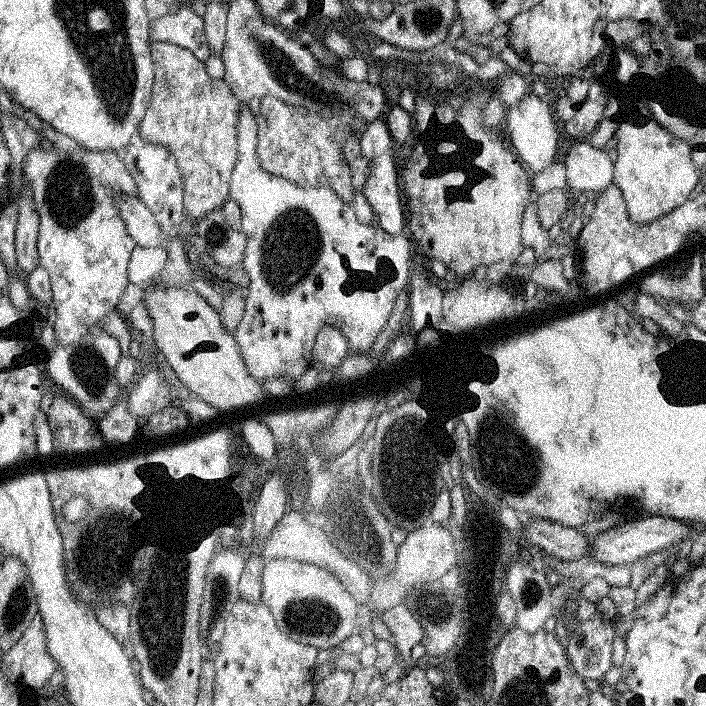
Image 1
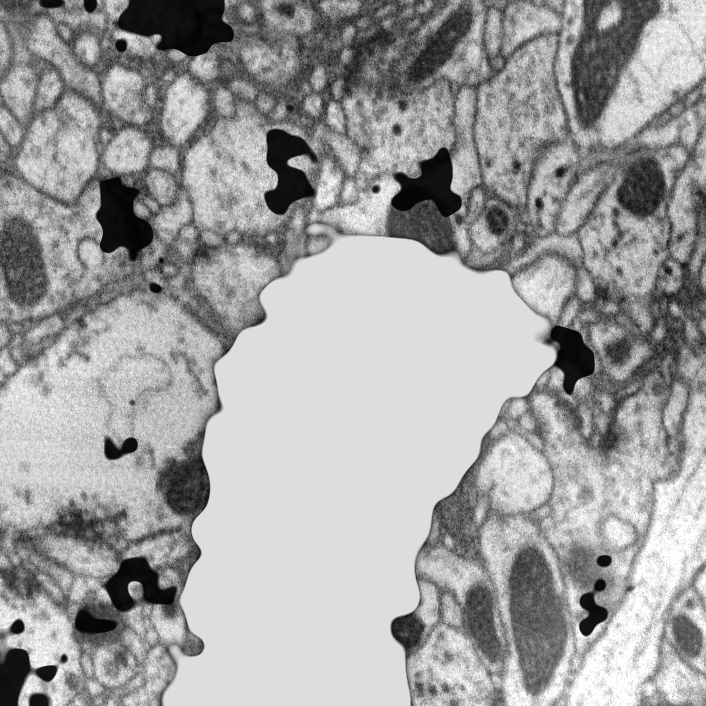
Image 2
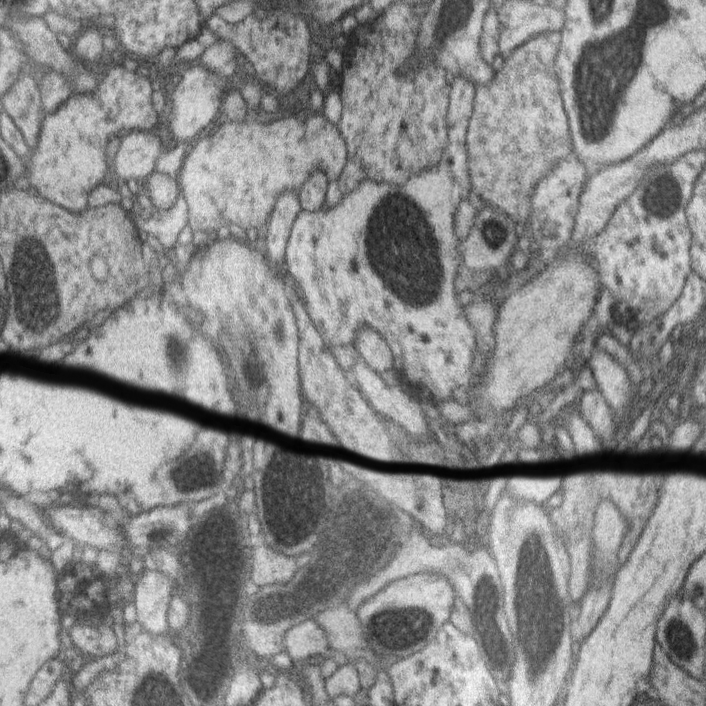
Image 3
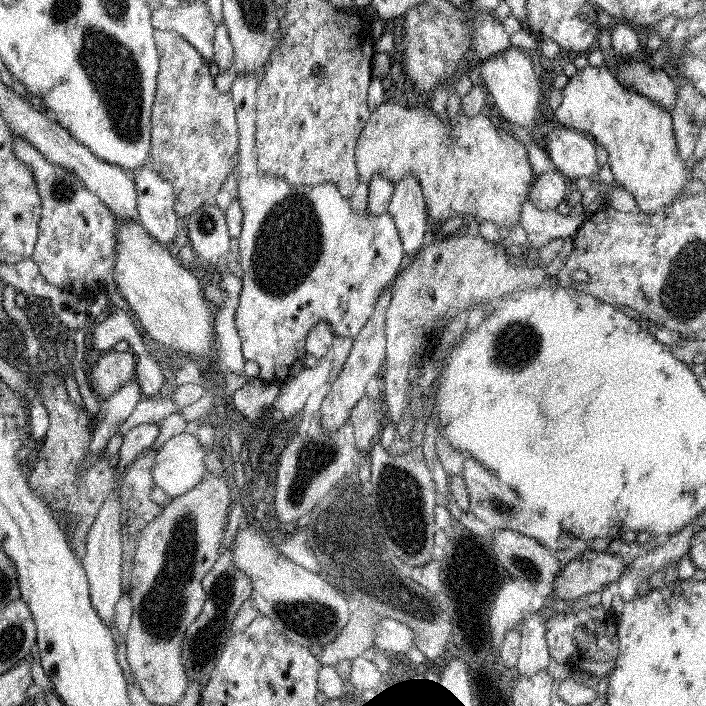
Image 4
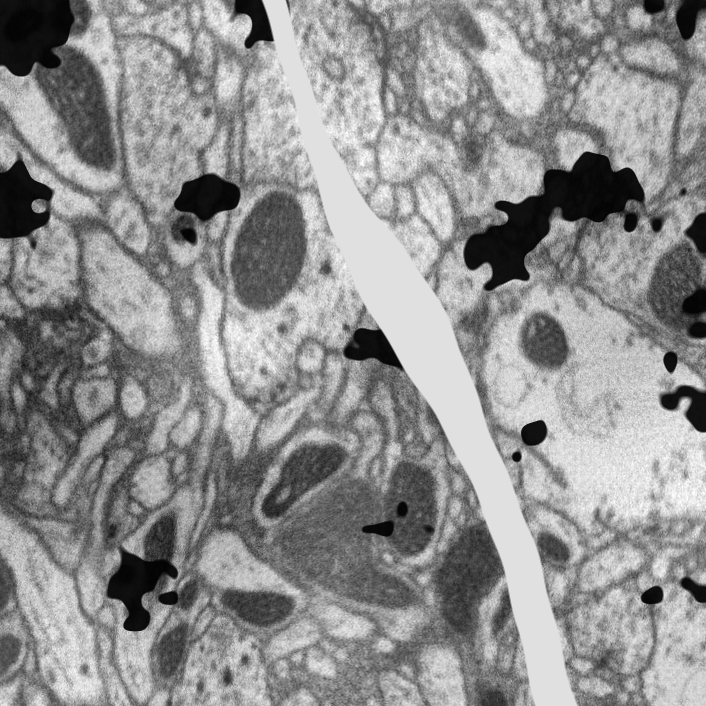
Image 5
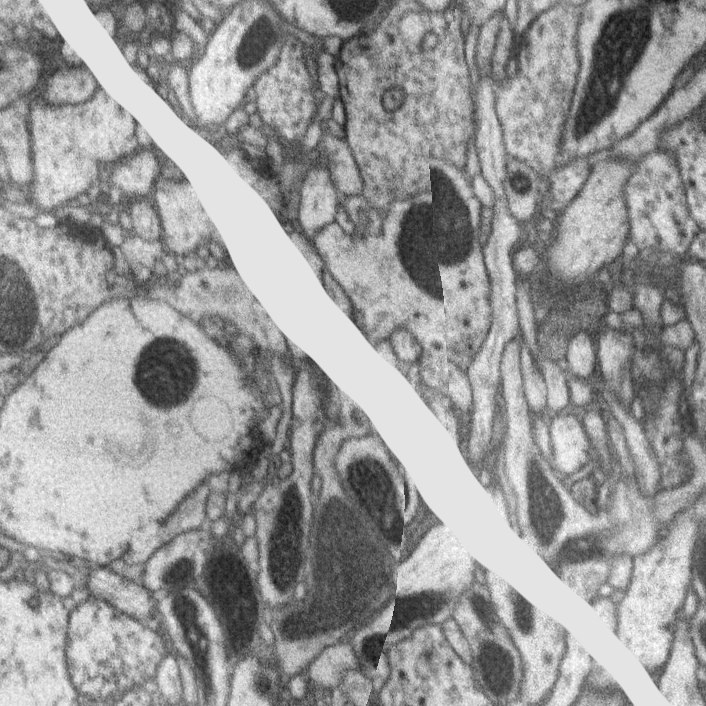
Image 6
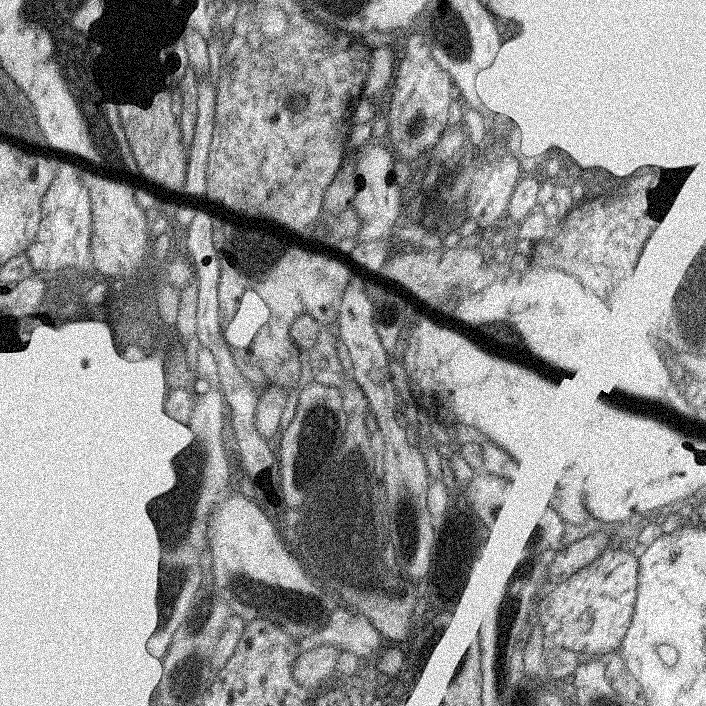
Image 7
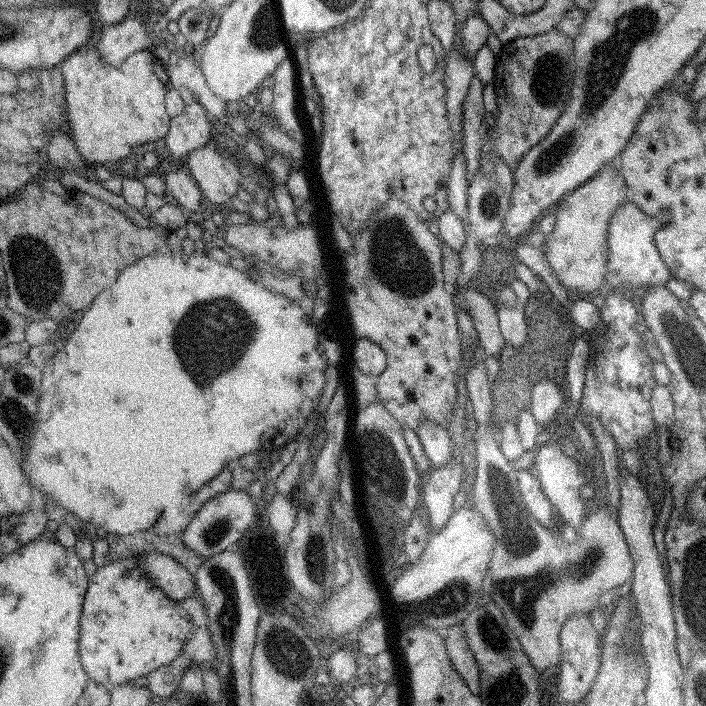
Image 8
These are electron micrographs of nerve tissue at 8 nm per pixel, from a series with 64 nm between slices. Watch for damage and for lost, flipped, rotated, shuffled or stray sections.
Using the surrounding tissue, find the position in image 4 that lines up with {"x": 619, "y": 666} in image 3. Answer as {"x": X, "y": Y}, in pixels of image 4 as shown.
{"x": 74, "y": 660}

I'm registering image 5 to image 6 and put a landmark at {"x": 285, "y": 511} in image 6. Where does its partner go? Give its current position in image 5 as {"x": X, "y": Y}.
{"x": 411, "y": 490}

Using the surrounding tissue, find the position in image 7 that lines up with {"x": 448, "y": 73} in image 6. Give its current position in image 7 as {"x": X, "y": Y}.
{"x": 238, "y": 111}

